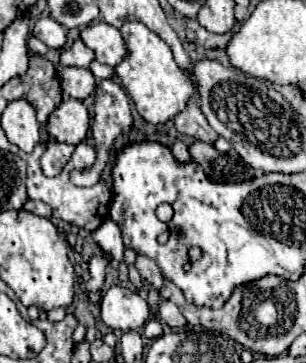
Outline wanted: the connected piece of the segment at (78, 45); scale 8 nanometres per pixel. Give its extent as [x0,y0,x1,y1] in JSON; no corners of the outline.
[60,40,94,68]

